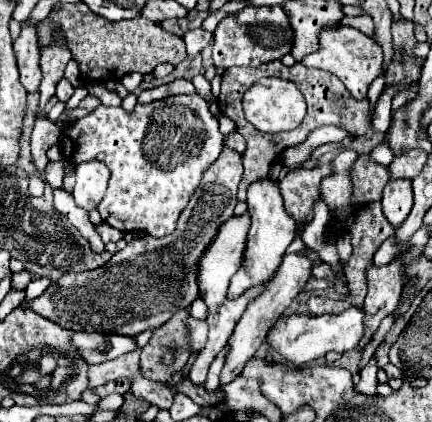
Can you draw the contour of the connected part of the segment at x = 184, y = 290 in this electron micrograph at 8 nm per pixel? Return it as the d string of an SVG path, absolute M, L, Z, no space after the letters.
M223 148L221 156L205 172L201 186L181 212L177 230L163 238L141 236L129 242L111 260L89 272L67 272L53 282L39 298L23 300L21 308L31 308L39 316L73 332L115 332L137 336L143 330L155 330L177 310L191 306L199 298L199 256L215 240L219 224L227 222L237 204L237 186L243 176L241 156Z

